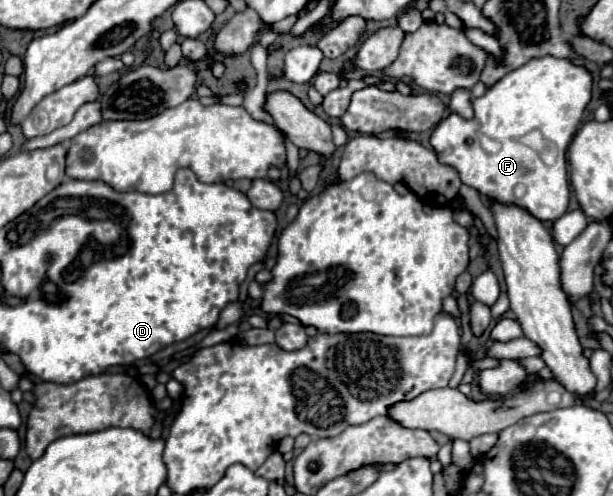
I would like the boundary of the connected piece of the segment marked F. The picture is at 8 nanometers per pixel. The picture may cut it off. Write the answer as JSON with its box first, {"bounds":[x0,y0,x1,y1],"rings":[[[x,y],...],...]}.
{"bounds":[430,55,592,221],"rings":[[[548,55],[532,59],[520,69],[506,73],[482,97],[472,97],[472,119],[464,119],[458,113],[450,113],[446,119],[442,119],[432,131],[430,145],[434,147],[438,161],[442,165],[454,167],[460,175],[460,181],[468,187],[474,187],[480,195],[494,203],[518,205],[540,221],[556,221],[566,213],[570,199],[566,149],[578,129],[590,97],[592,75],[584,67],[572,65],[568,59],[556,59]]]}

